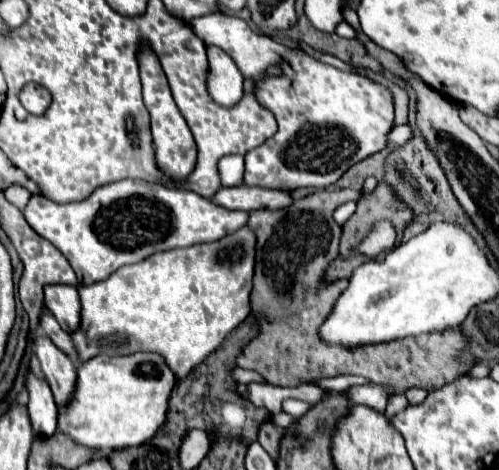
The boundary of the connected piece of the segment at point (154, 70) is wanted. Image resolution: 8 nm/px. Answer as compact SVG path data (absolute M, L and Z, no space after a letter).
M149 48L141 50L139 56L139 64L141 64L141 82L143 82L143 100L145 106L151 114L151 130L153 130L153 144L155 144L155 152L157 152L157 164L161 166L161 170L179 180L185 178L187 174L193 172L195 168L195 160L197 160L197 148L195 148L195 140L191 136L191 130L187 126L187 122L183 120L177 104L173 102L171 90L167 86L167 78L159 66L159 60L155 54L149 52Z

